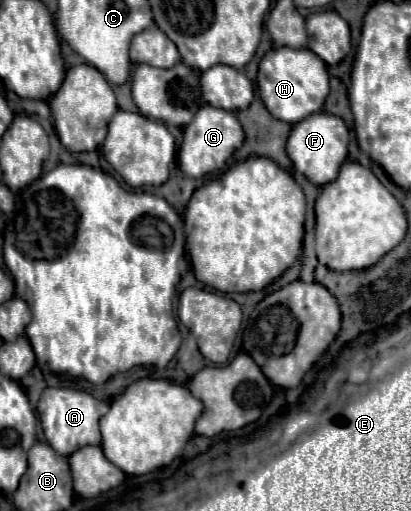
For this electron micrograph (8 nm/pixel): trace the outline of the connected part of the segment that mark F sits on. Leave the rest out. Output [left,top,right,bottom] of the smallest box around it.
[287,111,349,187]

